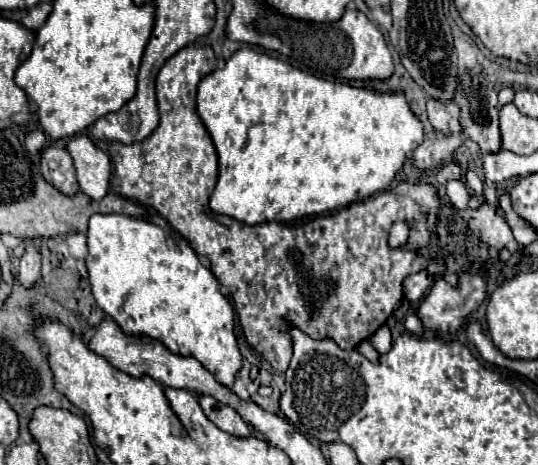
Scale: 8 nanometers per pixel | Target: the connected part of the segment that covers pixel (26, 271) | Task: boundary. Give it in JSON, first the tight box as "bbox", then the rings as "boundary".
{"bbox":[18,239,42,287],"boundary":[[[30,239],[30,243],[24,249],[24,255],[20,257],[20,265],[18,265],[18,279],[24,287],[30,287],[36,283],[36,279],[40,277],[40,265],[42,265],[42,255],[34,245],[34,239]]]}

